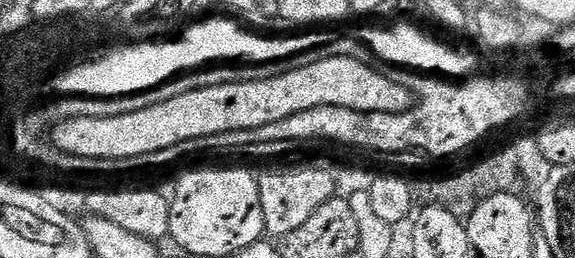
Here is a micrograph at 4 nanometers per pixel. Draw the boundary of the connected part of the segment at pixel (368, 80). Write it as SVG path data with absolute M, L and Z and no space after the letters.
M326 57L322 61L314 61L314 65L302 65L290 73L273 77L264 81L242 81L211 85L210 88L194 89L190 93L182 93L178 97L170 97L170 101L158 101L158 105L138 109L134 113L125 113L114 117L78 117L57 123L50 132L50 138L56 147L74 157L90 159L108 159L118 162L119 159L133 159L150 153L158 153L162 149L170 149L186 141L198 141L199 138L214 137L215 134L234 133L238 130L258 129L259 126L274 125L274 121L286 121L286 117L294 117L294 113L306 113L306 109L319 107L337 107L338 109L354 109L362 113L402 113L414 107L414 95L383 70L375 71L375 66L354 61L354 57Z

